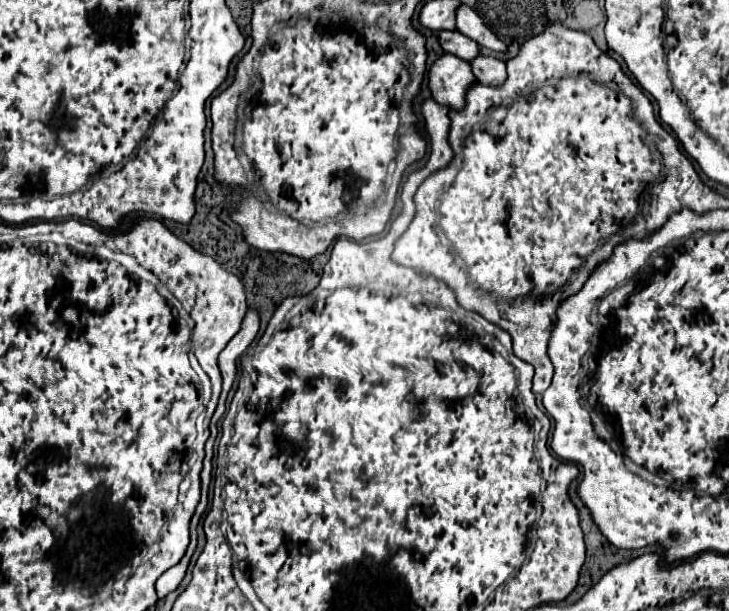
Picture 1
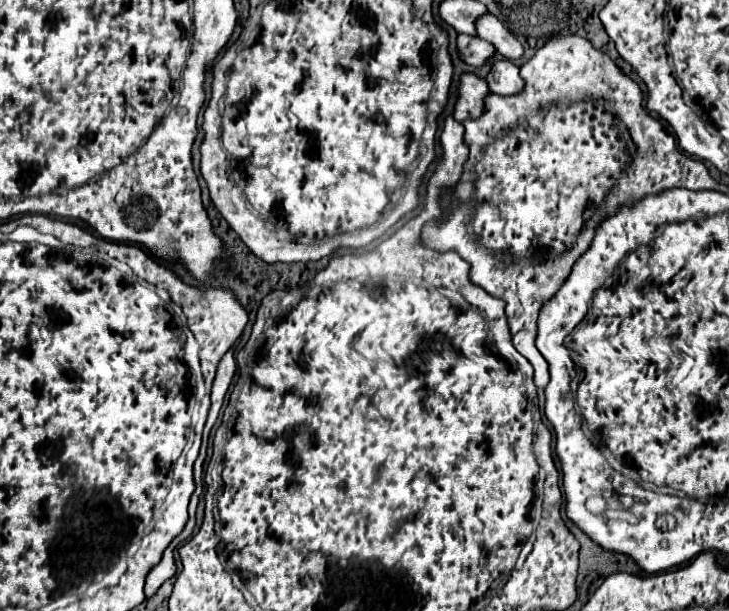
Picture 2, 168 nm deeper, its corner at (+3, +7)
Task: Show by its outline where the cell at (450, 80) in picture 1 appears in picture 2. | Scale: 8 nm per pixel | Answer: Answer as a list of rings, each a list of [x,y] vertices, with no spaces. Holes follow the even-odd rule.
[[[467,73],[461,77],[461,87],[459,87],[459,99],[455,105],[455,121],[467,121],[471,117],[479,117],[483,113],[483,101],[487,97],[489,85],[487,81]]]

